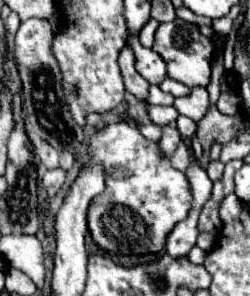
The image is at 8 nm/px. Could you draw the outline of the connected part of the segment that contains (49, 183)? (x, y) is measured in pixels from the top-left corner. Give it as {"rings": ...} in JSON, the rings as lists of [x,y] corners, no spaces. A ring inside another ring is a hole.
{"rings":[[[62,167],[48,169],[48,171],[42,173],[42,185],[44,185],[44,189],[46,189],[46,193],[48,193],[50,197],[54,197],[54,195],[58,193],[58,189],[60,189],[62,183],[64,183],[64,179],[66,179],[66,171],[64,171]]]}

